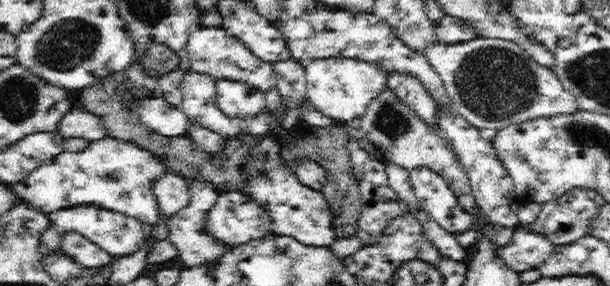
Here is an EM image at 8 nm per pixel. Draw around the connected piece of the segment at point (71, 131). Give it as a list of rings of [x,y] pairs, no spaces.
[[[73,107],[58,124],[57,132],[65,138],[84,138],[89,142],[107,136],[102,120],[84,107]]]

